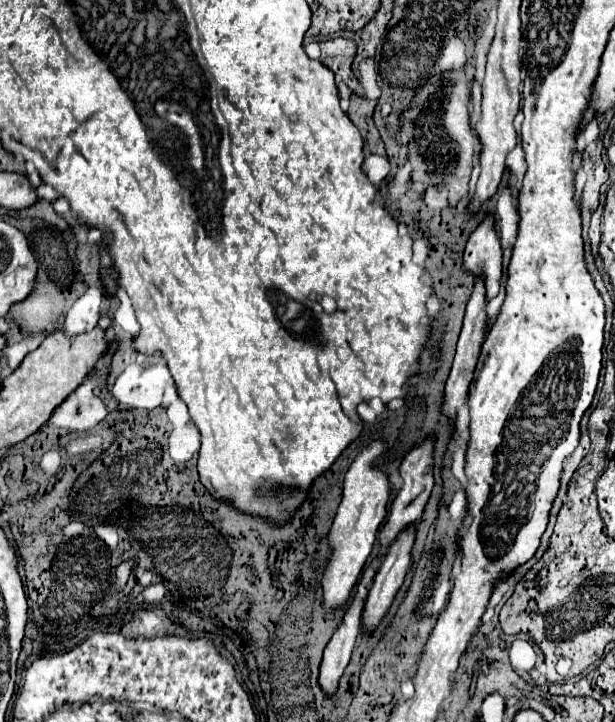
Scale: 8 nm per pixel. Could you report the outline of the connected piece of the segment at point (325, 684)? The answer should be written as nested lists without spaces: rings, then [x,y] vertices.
[[[370,565],[364,569],[364,573],[358,581],[358,587],[356,587],[356,595],[354,595],[352,603],[346,607],[338,629],[334,631],[330,643],[324,649],[324,659],[320,665],[320,685],[328,693],[336,691],[338,679],[342,677],[342,673],[350,661],[352,649],[354,649],[356,639],[360,635],[364,601],[368,597],[374,575],[376,575],[376,565]]]

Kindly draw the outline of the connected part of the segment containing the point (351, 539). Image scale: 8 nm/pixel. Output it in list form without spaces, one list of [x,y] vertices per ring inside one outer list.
[[[374,441],[368,449],[364,449],[356,457],[356,461],[352,463],[352,467],[346,473],[342,503],[338,507],[338,515],[336,515],[332,531],[330,531],[332,557],[328,559],[328,565],[326,565],[322,581],[320,581],[320,585],[324,589],[324,605],[328,609],[340,607],[348,601],[348,597],[350,597],[350,593],[362,573],[364,563],[372,553],[376,533],[386,517],[386,503],[388,503],[388,495],[390,495],[388,493],[388,479],[382,471],[372,467],[374,459],[378,455],[382,455],[384,451],[386,451],[386,443]]]

